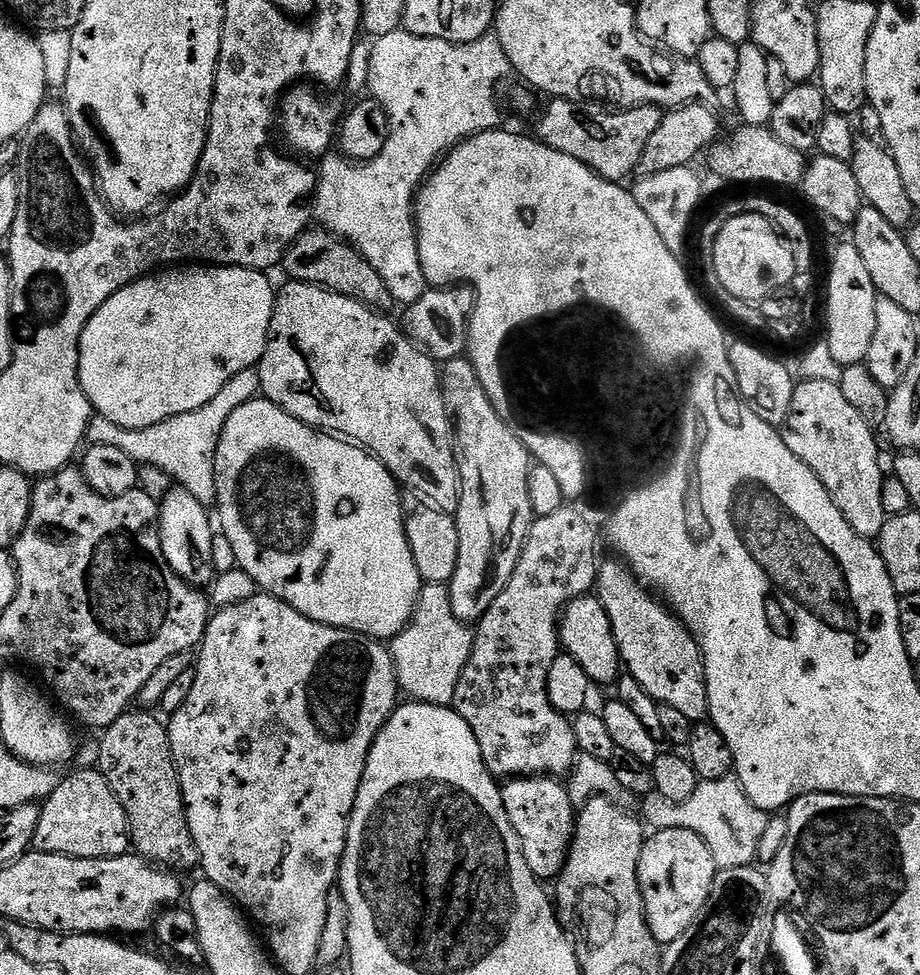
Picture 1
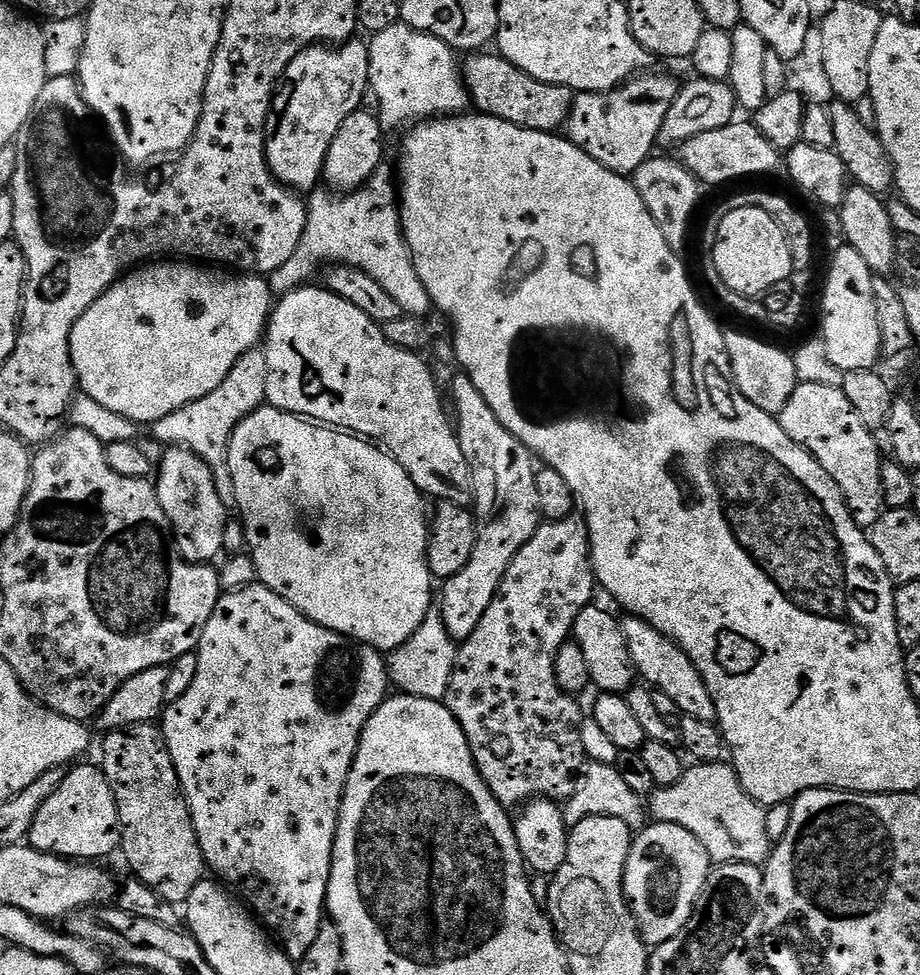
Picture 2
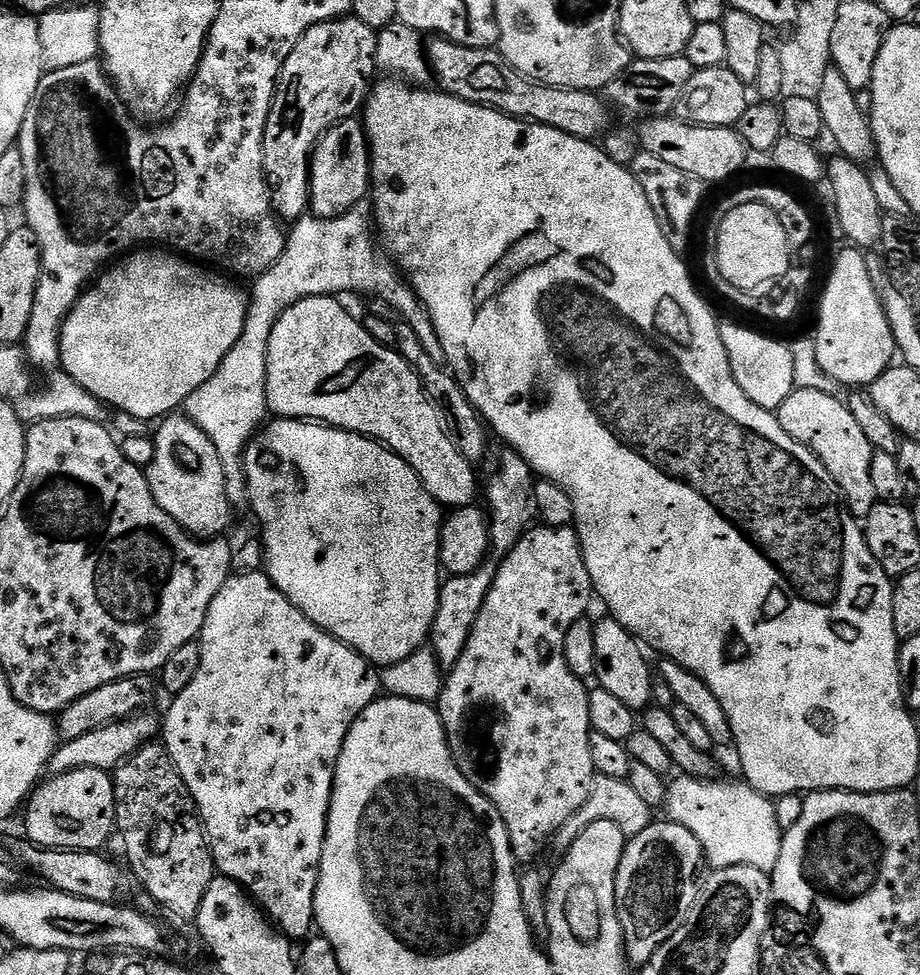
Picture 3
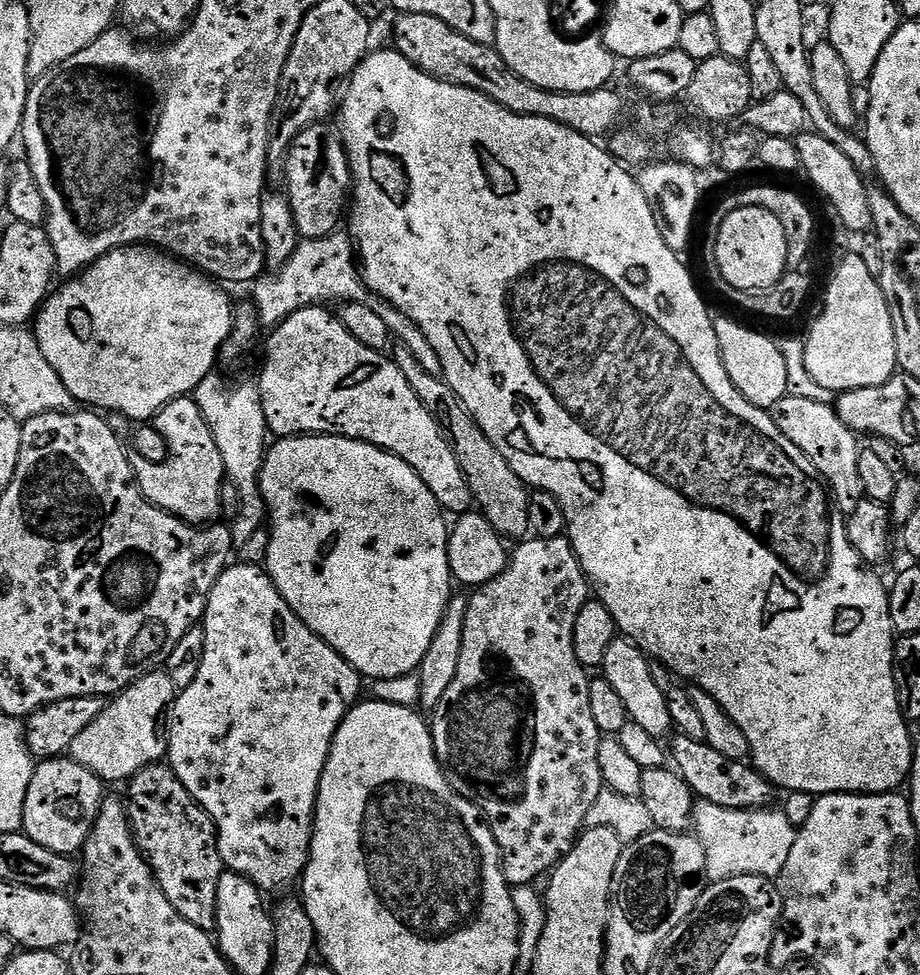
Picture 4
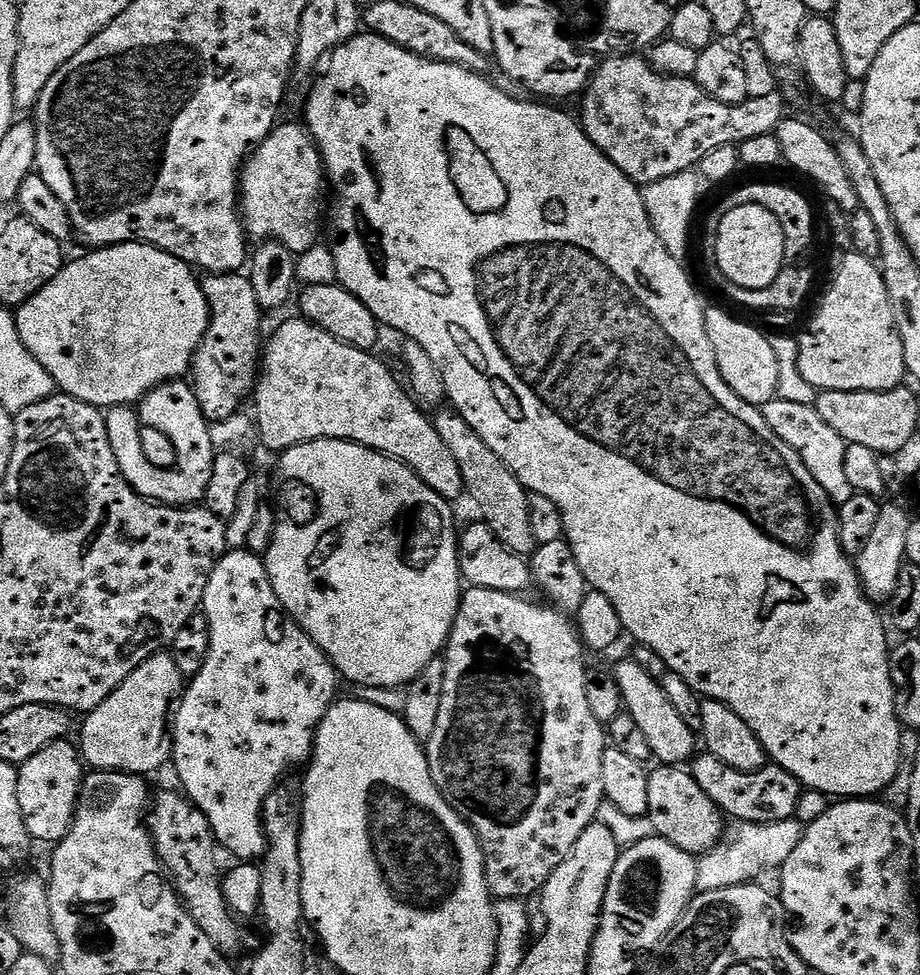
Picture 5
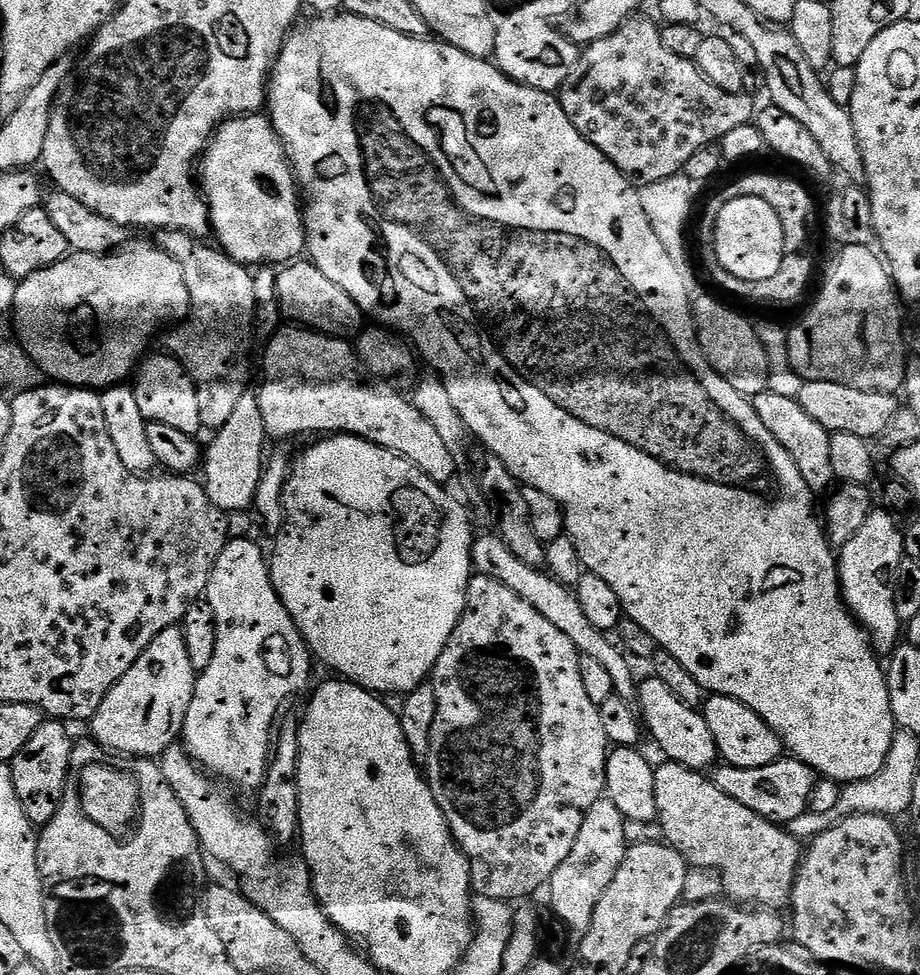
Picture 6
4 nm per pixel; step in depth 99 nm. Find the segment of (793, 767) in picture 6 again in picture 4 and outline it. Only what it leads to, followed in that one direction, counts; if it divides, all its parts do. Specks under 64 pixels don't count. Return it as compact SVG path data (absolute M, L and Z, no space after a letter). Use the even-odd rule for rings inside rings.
M677 735L675 739L672 748L670 744L670 760L686 786L690 786L693 797L727 808L768 808L771 805L774 785L751 763L726 758L703 740L681 735Z

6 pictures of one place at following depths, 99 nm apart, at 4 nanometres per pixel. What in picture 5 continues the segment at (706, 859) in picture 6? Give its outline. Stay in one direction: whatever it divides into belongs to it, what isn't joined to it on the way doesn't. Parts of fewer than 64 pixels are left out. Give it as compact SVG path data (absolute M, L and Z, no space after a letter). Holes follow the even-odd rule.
M656 766L648 773L649 801L647 818L653 823L655 835L674 842L680 850L703 854L716 847L724 834L726 817L720 807L710 802L702 786L694 782L691 771L684 766Z

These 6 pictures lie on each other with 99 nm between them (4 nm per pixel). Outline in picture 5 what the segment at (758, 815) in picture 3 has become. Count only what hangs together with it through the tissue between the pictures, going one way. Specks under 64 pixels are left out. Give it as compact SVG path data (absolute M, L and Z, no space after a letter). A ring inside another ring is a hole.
M795 818L769 824L741 820L729 823L720 838L720 843L699 857L697 893L726 890L726 886L738 886L755 881L767 868L783 868L786 858L794 854L798 842L804 837L804 830L805 825Z

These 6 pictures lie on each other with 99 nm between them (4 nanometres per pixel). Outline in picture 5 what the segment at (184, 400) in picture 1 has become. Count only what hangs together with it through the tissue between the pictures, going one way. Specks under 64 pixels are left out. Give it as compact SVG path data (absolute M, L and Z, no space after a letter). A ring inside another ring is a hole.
M147 242L109 244L106 248L98 248L89 253L89 256L80 256L77 260L69 259L63 270L53 280L46 282L42 286L42 290L38 290L38 294L34 294L25 304L15 309L18 334L22 338L26 350L30 350L30 354L34 354L34 358L38 358L38 362L42 362L42 366L46 366L46 374L50 374L50 378L54 378L57 389L63 395L93 404L94 407L101 410L124 405L136 406L143 400L147 392L153 392L158 385L189 375L192 358L196 355L198 346L208 329L208 303L204 297L204 289L192 265L174 258L170 253L162 251L161 248L155 248L153 244Z

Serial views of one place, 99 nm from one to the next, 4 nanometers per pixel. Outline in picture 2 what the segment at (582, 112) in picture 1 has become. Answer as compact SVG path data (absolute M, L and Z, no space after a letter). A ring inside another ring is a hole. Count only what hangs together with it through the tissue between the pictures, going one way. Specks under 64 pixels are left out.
M640 74L608 92L582 92L572 101L572 113L566 125L567 139L578 146L594 162L606 166L606 170L619 176L631 177L653 155L657 147L662 122L674 102L678 91L668 76Z

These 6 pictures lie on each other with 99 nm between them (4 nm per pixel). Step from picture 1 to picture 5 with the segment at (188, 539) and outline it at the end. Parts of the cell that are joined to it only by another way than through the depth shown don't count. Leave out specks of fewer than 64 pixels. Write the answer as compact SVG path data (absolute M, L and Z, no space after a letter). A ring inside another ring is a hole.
M183 379L170 380L166 384L158 385L153 392L147 392L138 405L138 411L140 411L141 421L135 413L136 410L129 405L109 408L104 415L107 438L114 453L114 460L120 467L122 478L126 478L126 482L145 500L169 506L199 505L206 494L206 486L210 486L210 474L214 474L214 462L218 450L212 445L212 429L209 420L202 414L202 410L198 406L196 389L192 387L191 383L185 382ZM143 427L162 430L162 434L166 434L166 438L170 438L176 451L175 468L159 468L147 460L142 449L141 430Z

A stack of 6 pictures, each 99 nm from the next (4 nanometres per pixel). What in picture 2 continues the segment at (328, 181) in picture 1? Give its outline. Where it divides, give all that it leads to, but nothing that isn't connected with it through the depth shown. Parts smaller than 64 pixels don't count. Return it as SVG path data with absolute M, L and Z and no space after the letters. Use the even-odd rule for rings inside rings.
M403 22L390 26L390 30L382 30L381 32L375 33L368 44L368 57L370 58L370 78L368 79L368 82L370 85L371 95L373 97L376 95L376 100L382 107L396 108L396 120L400 124L406 123L407 120L414 120L410 122L425 122L433 118L443 118L463 113L465 109L469 107L470 101L468 98L468 90L464 87L462 64L459 59L456 61L456 56L457 53L453 50L453 48L451 48L446 42L442 42L439 38L437 38L437 36L431 36L425 32L414 30L409 24L405 24ZM381 170L373 174L355 192L339 193L320 186L307 197L308 217L298 250L270 277L270 287L277 297L305 287L323 264L344 265L364 271L382 290L401 306L405 316L424 318L433 311L430 294L414 270L412 251L404 241L404 227L400 225L400 202L394 176Z

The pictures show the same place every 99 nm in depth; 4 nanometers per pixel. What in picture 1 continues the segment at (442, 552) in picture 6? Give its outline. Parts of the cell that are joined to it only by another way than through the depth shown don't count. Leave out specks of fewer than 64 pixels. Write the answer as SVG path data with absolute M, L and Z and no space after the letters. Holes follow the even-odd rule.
M263 398L246 402L246 406L238 406L238 410L230 414L216 447L214 508L215 511L220 511L218 528L234 546L234 558L239 568L246 574L250 574L250 578L254 578L257 589L286 601L291 608L298 610L306 618L319 624L328 624L332 628L357 632L359 636L368 636L371 640L381 642L391 642L412 620L413 614L416 613L416 603L420 601L422 587L418 566L414 566L414 554L410 550L404 500L400 497L400 491L402 491L401 485L392 471L371 452L335 434L309 428L301 420L291 416L285 408L280 408Z

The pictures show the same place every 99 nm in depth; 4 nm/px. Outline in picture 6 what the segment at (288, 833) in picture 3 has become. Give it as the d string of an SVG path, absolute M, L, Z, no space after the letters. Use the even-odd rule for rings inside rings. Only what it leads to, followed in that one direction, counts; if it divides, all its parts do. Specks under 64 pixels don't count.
M252 538L229 539L208 575L206 598L210 602L210 610L214 610L218 643L214 645L210 666L197 675L194 698L190 702L190 710L186 710L182 744L205 773L221 781L229 780L236 788L256 790L264 782L274 729L281 715L280 707L287 700L309 691L314 657L272 585L265 549L263 552Z

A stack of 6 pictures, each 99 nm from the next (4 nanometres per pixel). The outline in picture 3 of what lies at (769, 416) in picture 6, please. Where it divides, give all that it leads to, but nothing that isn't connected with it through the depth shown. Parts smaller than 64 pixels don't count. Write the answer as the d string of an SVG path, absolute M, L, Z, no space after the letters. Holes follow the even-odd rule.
M796 388L786 398L786 402L782 402L778 415L782 430L786 430L790 438L812 449L825 464L828 473L836 480L837 488L841 493L847 494L846 500L851 511L860 518L868 516L873 506L878 503L874 482L870 478L870 462L874 449L863 436L862 429L848 409L847 403L839 396Z

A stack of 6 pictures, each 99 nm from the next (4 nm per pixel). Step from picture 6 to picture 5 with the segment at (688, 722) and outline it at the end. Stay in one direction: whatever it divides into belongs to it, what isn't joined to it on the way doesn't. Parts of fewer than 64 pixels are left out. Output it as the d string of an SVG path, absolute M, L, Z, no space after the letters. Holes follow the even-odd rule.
M635 658L618 661L616 668L614 667L614 675L622 690L624 711L628 712L630 718L634 718L636 725L642 729L646 742L650 742L653 757L664 766L687 765L697 755L698 736L693 728L682 722L678 710L670 706L670 698L666 698L659 679L642 670Z

